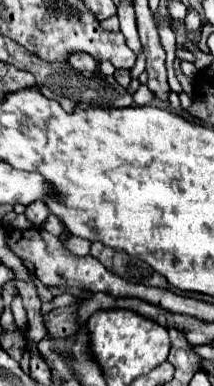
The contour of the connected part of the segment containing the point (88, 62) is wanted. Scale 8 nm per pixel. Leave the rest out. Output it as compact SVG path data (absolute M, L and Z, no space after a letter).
M75 53L69 57L69 65L75 67L77 71L89 71L95 73L99 71L99 63L95 59L91 59L87 53Z

